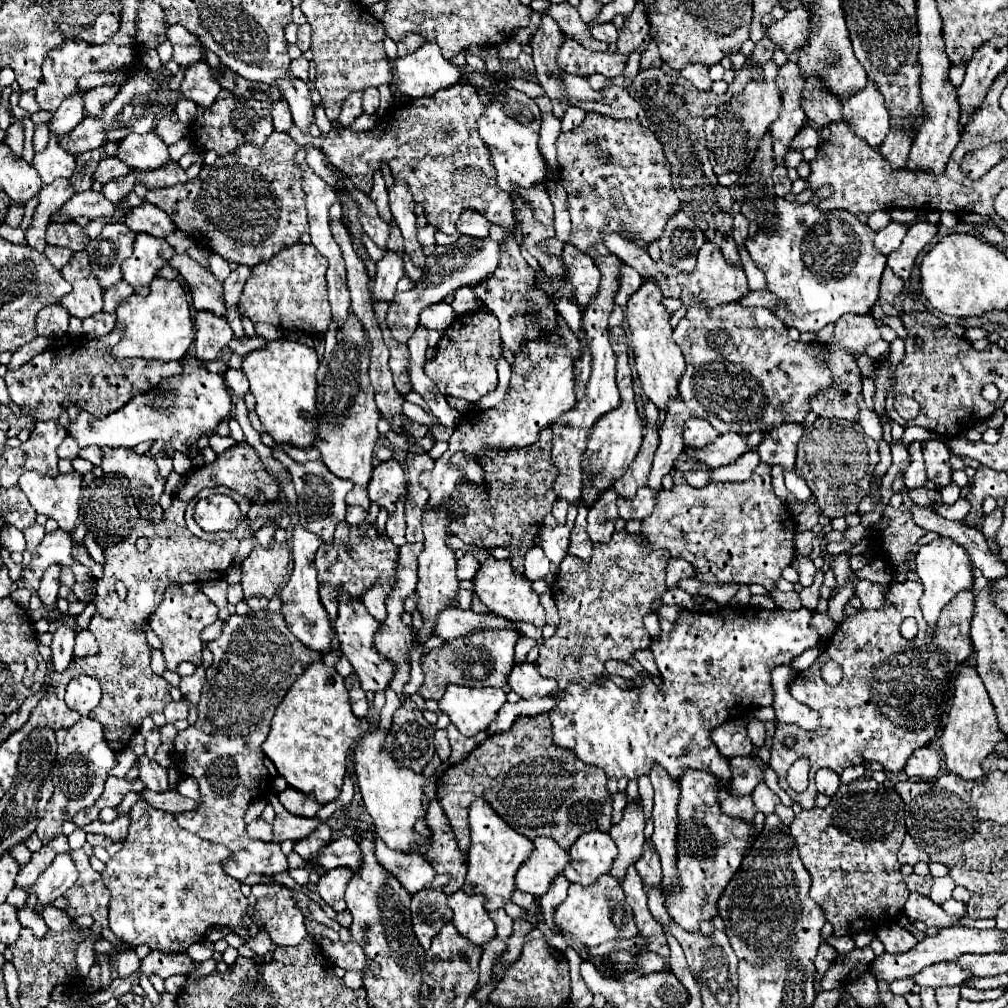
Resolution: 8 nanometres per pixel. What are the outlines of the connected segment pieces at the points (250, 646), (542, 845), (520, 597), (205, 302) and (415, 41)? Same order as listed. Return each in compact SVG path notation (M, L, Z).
M253 611L247 615L231 615L223 623L223 633L215 641L209 641L207 647L213 653L213 663L207 667L207 681L201 693L201 699L197 703L199 719L195 725L187 727L185 731L179 731L175 737L175 753L173 753L173 765L183 775L193 775L199 781L199 803L201 807L195 811L185 811L175 815L177 823L187 829L189 833L199 835L201 839L215 841L225 845L233 851L233 857L223 863L223 869L227 875L235 877L237 881L243 881L247 875L259 873L259 875L275 875L281 871L287 871L287 855L281 851L279 843L263 843L253 841L245 835L245 821L243 815L249 807L249 803L261 795L265 795L267 785L271 781L265 765L263 765L263 751L261 745L267 739L269 723L273 719L273 713L289 687L295 683L295 679L311 665L313 661L323 661L323 655L319 651L311 651L305 647L287 627L281 613L271 611Z
M551 837L535 839L533 845L535 853L519 867L515 885L519 891L531 893L533 897L543 897L547 887L555 881L555 875L561 875L567 869L567 861L571 861L571 857Z
M493 557L485 559L481 563L481 571L473 577L475 581L475 593L481 597L481 601L489 607L489 611L503 615L511 621L527 621L535 623L539 629L545 627L545 609L539 603L539 595L533 591L531 581L523 575L517 575L507 559L497 561Z
M179 253L171 257L169 265L175 267L187 281L191 295L195 299L197 311L211 311L215 315L227 315L225 299L223 299L223 285L221 281L217 281L211 269L199 265L189 255L179 255Z
M407 35L401 43L397 43L397 53L399 55L407 55L407 53L419 49L421 45L423 45L423 39L419 35Z

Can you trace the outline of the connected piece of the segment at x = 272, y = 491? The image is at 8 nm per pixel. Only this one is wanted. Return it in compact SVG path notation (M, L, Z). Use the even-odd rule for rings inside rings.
M249 443L233 445L231 449L223 451L215 463L203 469L217 469L219 483L249 495L249 499L253 499L255 489L261 489L267 501L277 499L279 483L271 473L265 471L263 463L259 461L259 455Z

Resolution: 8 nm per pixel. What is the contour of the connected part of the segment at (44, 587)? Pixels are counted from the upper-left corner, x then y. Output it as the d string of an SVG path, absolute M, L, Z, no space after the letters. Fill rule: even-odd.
M51 565L47 567L43 579L41 579L41 585L39 585L39 591L37 595L41 597L41 601L47 605L47 607L53 607L57 603L57 589L59 589L59 573L61 573L61 565Z

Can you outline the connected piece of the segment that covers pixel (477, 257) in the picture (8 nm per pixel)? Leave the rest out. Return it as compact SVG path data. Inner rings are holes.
M461 235L457 241L453 241L451 245L443 245L443 247L435 247L435 253L427 257L425 269L423 269L423 277L417 281L417 287L405 293L397 293L395 299L389 305L389 313L387 313L387 325L391 329L391 335L401 341L407 343L411 339L411 335L415 333L417 327L417 319L419 313L433 303L443 301L451 291L471 285L475 281L485 279L487 275L495 273L497 263L499 263L499 253L501 253L501 243L493 241L489 237L485 239L471 239L469 235Z

